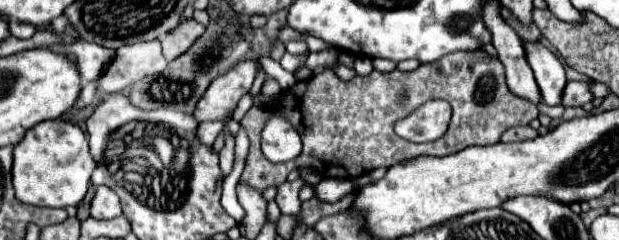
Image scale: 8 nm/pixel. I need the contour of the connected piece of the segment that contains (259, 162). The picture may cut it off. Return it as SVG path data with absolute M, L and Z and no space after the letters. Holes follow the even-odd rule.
M458 51L442 57L438 63L420 65L416 71L402 73L378 73L372 71L366 77L356 75L352 81L342 81L332 69L324 69L304 81L296 81L290 89L284 89L278 99L266 109L252 107L242 125L250 137L250 153L240 183L254 185L264 191L266 187L286 181L292 169L310 169L322 179L356 179L376 167L392 167L418 155L452 155L470 145L494 145L502 133L516 125L528 125L538 117L538 109L510 93L504 81L504 67L498 59L486 51ZM432 99L444 99L452 107L452 121L448 133L436 143L416 145L400 139L394 133L398 119L408 117L420 105ZM270 113L282 113L302 137L302 153L298 159L274 165L262 157L260 133Z

